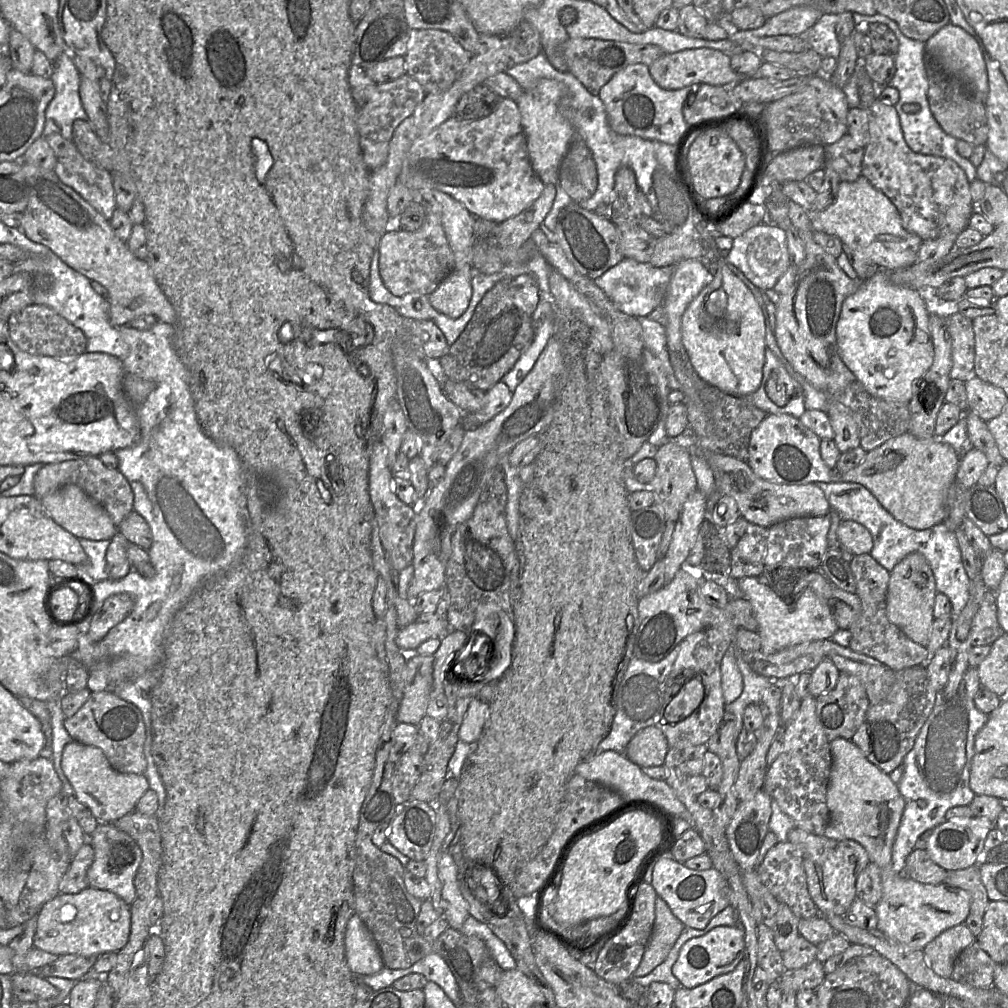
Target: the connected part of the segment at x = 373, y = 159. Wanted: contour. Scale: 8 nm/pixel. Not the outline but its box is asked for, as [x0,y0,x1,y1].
[356,73,425,169]

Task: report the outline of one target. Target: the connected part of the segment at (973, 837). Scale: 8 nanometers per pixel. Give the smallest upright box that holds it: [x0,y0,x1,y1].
[927,816,995,871]

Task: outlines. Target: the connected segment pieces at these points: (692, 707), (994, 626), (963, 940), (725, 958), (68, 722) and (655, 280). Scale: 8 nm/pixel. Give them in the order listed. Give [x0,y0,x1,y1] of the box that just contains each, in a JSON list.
[[664,677,705,723],[970,590,1005,646],[923,923,977,978],[672,926,745,988],[64,692,146,773],[594,258,674,317]]

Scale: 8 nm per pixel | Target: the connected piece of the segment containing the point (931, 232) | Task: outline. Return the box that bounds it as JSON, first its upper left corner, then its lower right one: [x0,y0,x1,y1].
[862,99,976,241]

